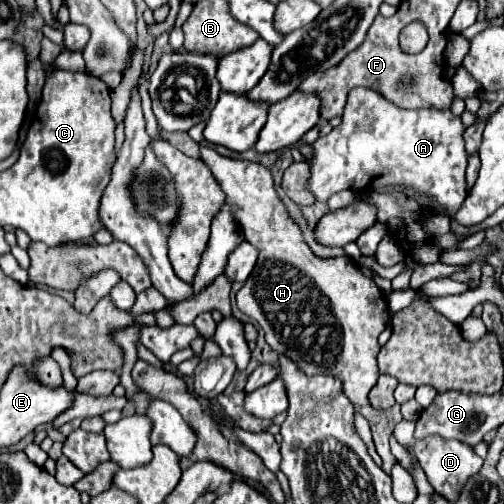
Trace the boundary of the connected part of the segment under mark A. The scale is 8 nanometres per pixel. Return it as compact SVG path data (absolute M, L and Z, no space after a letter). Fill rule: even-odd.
M354 88L348 96L342 124L312 144L314 158L310 160L312 176L308 190L316 200L326 202L340 190L364 192L404 184L432 196L444 208L446 216L456 214L466 198L464 172L468 156L462 138L464 130L462 120L450 110L406 110L390 104L390 100L370 88Z

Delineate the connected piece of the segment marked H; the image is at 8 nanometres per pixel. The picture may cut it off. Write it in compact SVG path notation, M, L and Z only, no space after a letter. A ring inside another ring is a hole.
M200 144L200 154L204 164L210 168L214 178L222 186L226 194L226 202L234 206L236 218L244 228L246 240L260 250L252 274L236 294L238 308L260 324L260 328L266 334L266 342L274 352L294 360L298 368L302 368L302 372L306 372L308 376L328 374L342 380L346 398L354 406L366 406L368 392L374 388L380 376L376 364L376 356L380 352L378 334L386 328L386 318L388 318L384 294L370 278L362 274L362 270L358 270L358 264L352 262L348 256L318 258L316 254L312 254L312 250L302 238L298 222L290 216L288 208L284 206L284 202L274 190L274 180L270 170L254 162L222 158L216 150L202 144Z

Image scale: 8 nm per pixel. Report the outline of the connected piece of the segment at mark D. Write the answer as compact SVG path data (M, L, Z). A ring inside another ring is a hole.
M403 419L396 425L393 435L402 446L412 448L418 462L420 462L420 468L424 470L424 474L426 474L428 482L432 484L434 492L440 494L442 498L446 498L448 502L456 502L464 484L466 484L466 480L480 472L482 458L476 456L472 448L468 448L466 444L462 444L458 440L442 440L438 436L430 436L422 442L422 440L415 439L414 431L415 422Z

